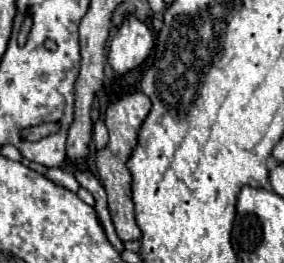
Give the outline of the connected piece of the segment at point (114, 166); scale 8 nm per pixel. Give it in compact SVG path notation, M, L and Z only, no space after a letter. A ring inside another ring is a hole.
M144 93L126 95L120 101L108 105L104 111L104 123L108 127L110 141L108 141L106 149L96 151L96 169L98 169L100 181L102 181L106 195L108 195L108 209L112 215L112 223L116 227L116 235L122 241L140 239L140 229L134 221L134 205L132 205L132 197L130 197L130 181L132 179L130 179L130 171L126 169L126 159L130 157L130 153L136 145L138 129L140 129L142 121L146 119L148 111L150 111L150 99Z

